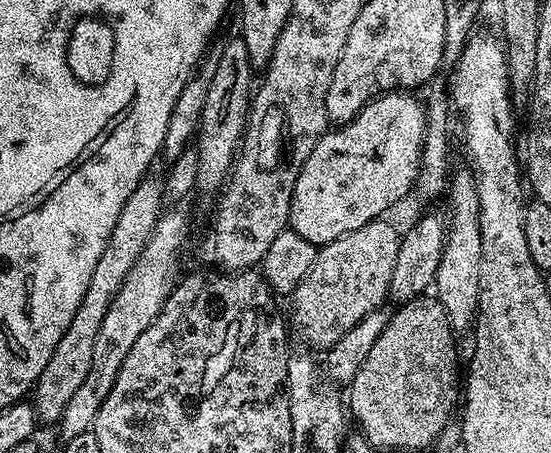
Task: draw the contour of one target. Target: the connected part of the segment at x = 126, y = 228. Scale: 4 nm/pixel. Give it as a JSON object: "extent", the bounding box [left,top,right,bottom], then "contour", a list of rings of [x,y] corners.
{"extent":[33,178,164,426],"contour":[[[144,178],[137,186],[137,190],[129,194],[129,202],[125,202],[125,210],[121,210],[121,218],[117,218],[117,226],[113,226],[113,234],[89,278],[89,290],[85,290],[85,298],[81,298],[81,306],[77,306],[77,314],[73,314],[69,330],[61,334],[57,350],[53,350],[49,362],[45,362],[45,370],[41,370],[41,374],[35,380],[33,403],[38,419],[42,423],[44,420],[51,426],[58,425],[69,398],[73,398],[81,382],[85,382],[89,366],[93,366],[93,342],[97,338],[97,330],[101,330],[101,318],[105,318],[105,310],[109,310],[111,299],[115,297],[117,290],[121,290],[121,282],[125,282],[133,262],[137,262],[141,250],[145,250],[151,232],[164,211],[164,181],[151,179]]]}

